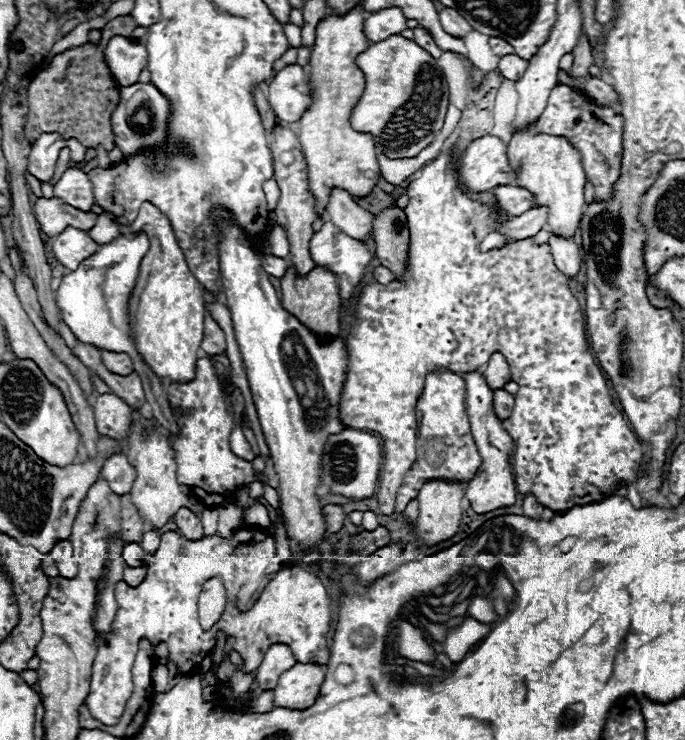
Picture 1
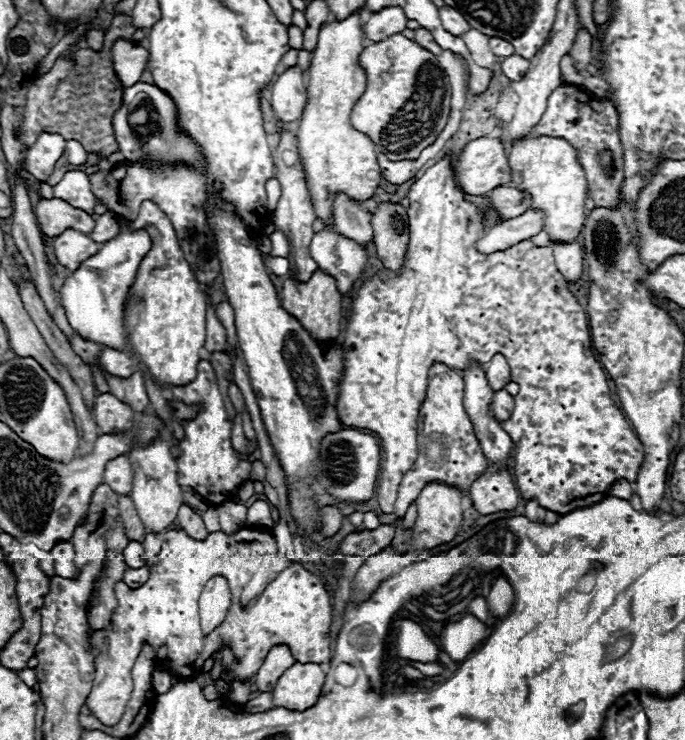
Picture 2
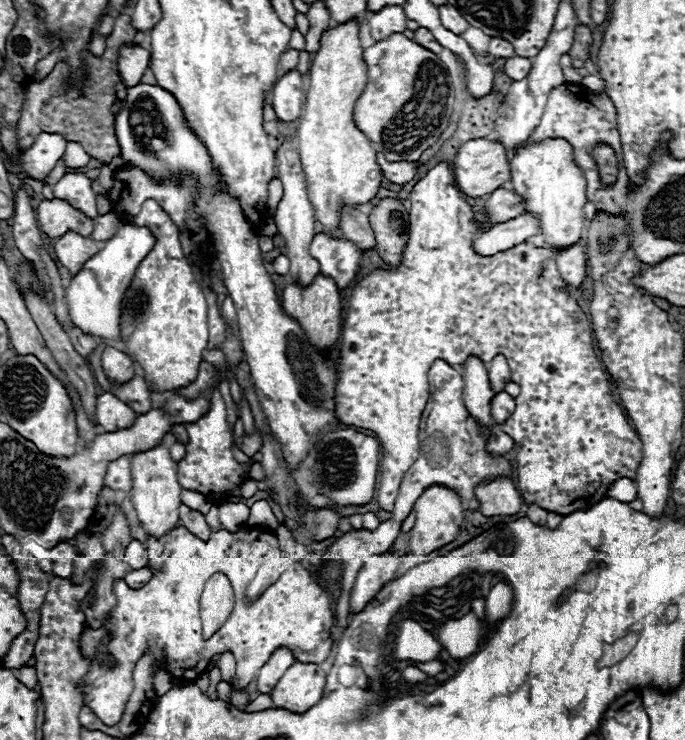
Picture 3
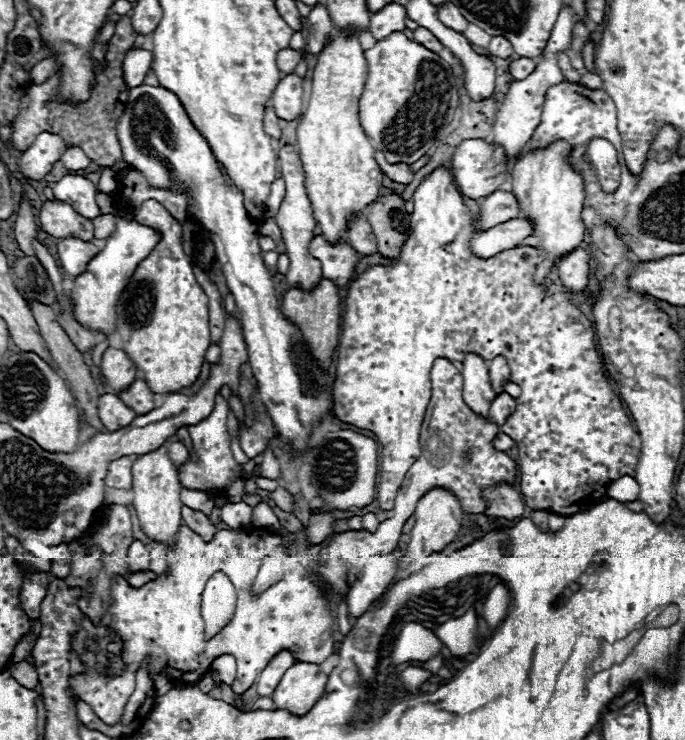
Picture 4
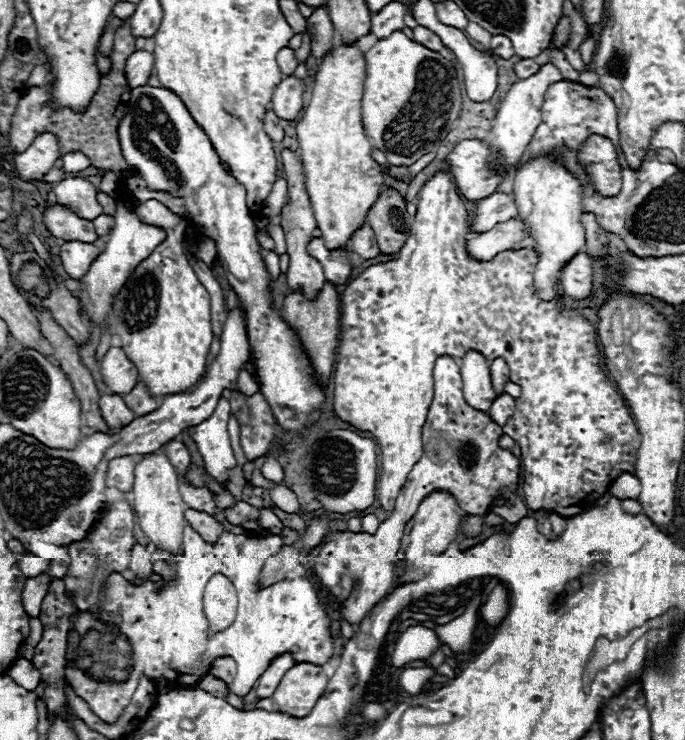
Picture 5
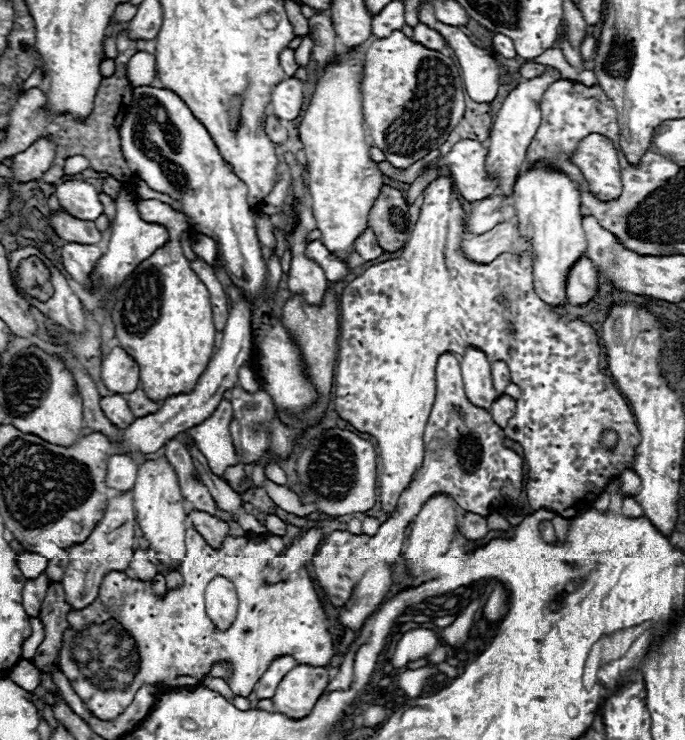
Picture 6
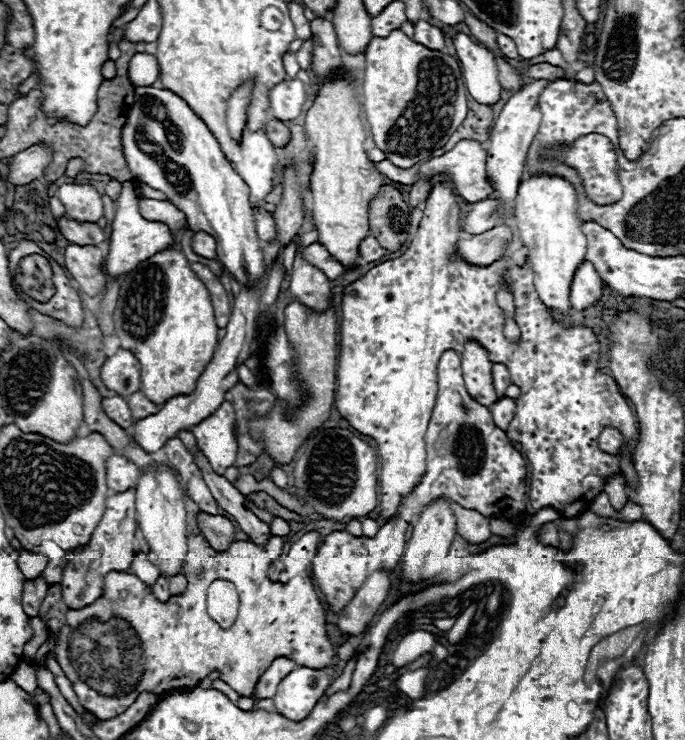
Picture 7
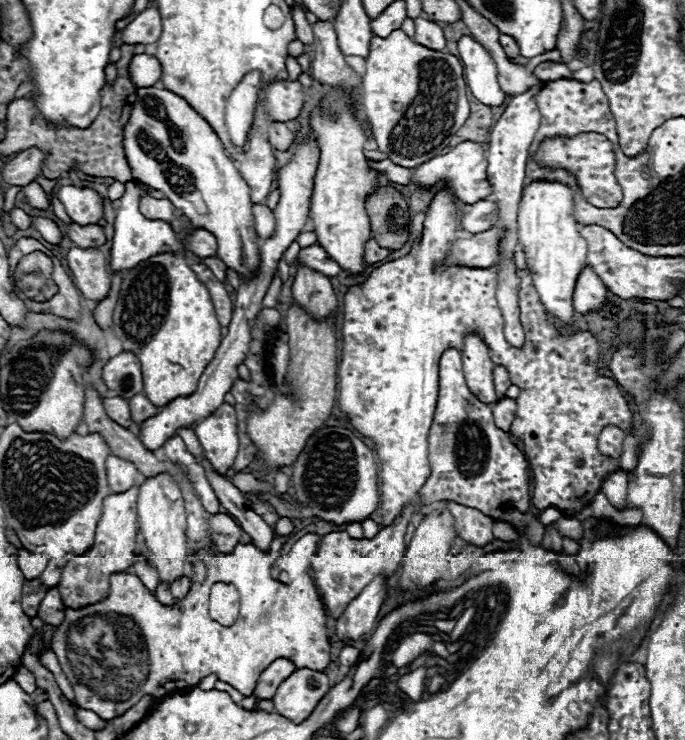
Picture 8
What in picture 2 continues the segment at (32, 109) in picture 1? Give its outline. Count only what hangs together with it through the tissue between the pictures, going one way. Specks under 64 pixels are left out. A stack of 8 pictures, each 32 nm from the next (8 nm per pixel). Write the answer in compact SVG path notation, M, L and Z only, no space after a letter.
M116 16L104 32L104 46L100 52L94 52L92 48L78 48L68 56L60 56L46 74L30 82L22 122L24 144L34 144L42 132L56 132L64 136L64 140L78 140L88 152L104 152L110 156L118 150L112 130L112 114L120 108L124 86L112 70L108 50L116 38L132 40L134 30L136 26L130 16Z

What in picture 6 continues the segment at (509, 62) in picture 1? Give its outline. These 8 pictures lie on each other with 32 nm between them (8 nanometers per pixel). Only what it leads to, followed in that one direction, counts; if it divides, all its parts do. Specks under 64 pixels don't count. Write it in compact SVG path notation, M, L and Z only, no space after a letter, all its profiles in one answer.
M526 60L526 62L518 68L518 74L520 74L520 78L534 78L536 74L542 74L544 68L546 68L546 66L542 66L542 64L536 64L536 62L532 62L532 60Z

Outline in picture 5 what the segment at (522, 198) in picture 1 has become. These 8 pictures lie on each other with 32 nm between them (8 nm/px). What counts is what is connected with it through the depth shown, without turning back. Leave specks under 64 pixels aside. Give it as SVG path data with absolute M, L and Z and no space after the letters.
M494 192L476 204L476 214L472 218L472 230L486 232L494 228L496 224L512 220L516 216L518 216L518 208L516 208L514 196L506 192Z

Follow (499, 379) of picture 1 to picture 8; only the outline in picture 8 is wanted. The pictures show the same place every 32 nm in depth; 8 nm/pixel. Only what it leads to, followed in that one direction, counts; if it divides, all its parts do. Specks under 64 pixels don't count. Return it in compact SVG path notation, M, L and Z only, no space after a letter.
M494 366L494 388L496 388L496 394L498 398L504 398L506 396L506 390L510 386L510 374L504 366Z

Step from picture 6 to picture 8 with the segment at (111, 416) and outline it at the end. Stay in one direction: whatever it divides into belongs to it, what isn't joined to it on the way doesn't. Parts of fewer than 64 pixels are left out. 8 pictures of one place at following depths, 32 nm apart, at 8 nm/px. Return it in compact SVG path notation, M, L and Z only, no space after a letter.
M120 396L104 398L102 404L104 404L106 414L108 414L116 424L120 424L120 426L124 426L124 428L130 428L130 426L134 424L134 422L132 422L132 416L130 416L130 406L128 406L128 402L126 402L124 398L120 398Z

